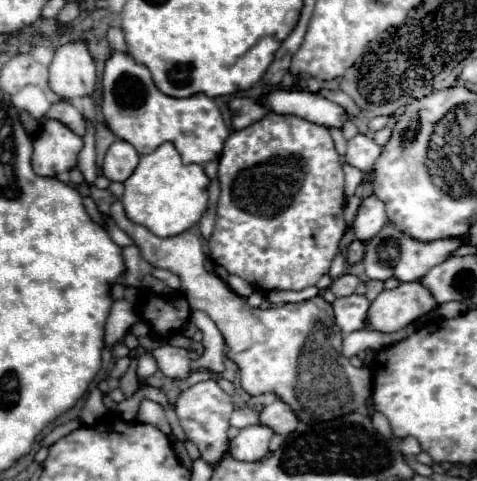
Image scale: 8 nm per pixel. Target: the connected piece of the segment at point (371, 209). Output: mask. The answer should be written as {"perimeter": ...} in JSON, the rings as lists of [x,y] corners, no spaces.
{"perimeter":[[[370,194],[368,198],[362,200],[352,230],[356,232],[356,238],[364,242],[374,238],[380,232],[380,228],[386,224],[386,220],[388,220],[386,204],[378,196]]]}

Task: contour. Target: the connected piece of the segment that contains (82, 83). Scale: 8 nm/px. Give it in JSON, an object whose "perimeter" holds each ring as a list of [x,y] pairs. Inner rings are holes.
{"perimeter":[[[70,42],[54,52],[50,64],[50,88],[64,100],[92,96],[96,88],[96,68],[82,42]]]}

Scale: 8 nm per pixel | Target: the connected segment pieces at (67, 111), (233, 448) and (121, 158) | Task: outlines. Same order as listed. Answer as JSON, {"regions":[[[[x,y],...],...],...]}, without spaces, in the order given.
{"regions":[[[[56,102],[52,104],[52,108],[46,112],[46,118],[56,118],[62,124],[66,124],[74,134],[84,136],[86,134],[86,120],[80,114],[80,110],[76,110],[70,102]]],[[[248,426],[242,428],[240,434],[230,442],[230,456],[240,462],[256,462],[268,454],[268,442],[272,438],[272,430],[268,426]]],[[[116,140],[106,152],[106,158],[102,164],[102,176],[114,182],[124,182],[136,168],[138,158],[140,156],[132,144],[124,140]]]]}

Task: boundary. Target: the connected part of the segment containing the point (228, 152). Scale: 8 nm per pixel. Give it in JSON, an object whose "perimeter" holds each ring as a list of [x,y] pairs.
{"perimeter":[[[268,112],[262,120],[230,134],[220,156],[218,180],[220,198],[216,206],[216,224],[208,242],[210,256],[216,264],[264,292],[304,290],[314,286],[320,276],[330,270],[338,252],[338,242],[346,232],[346,222],[342,218],[346,196],[340,156],[328,128],[296,116]]]}

